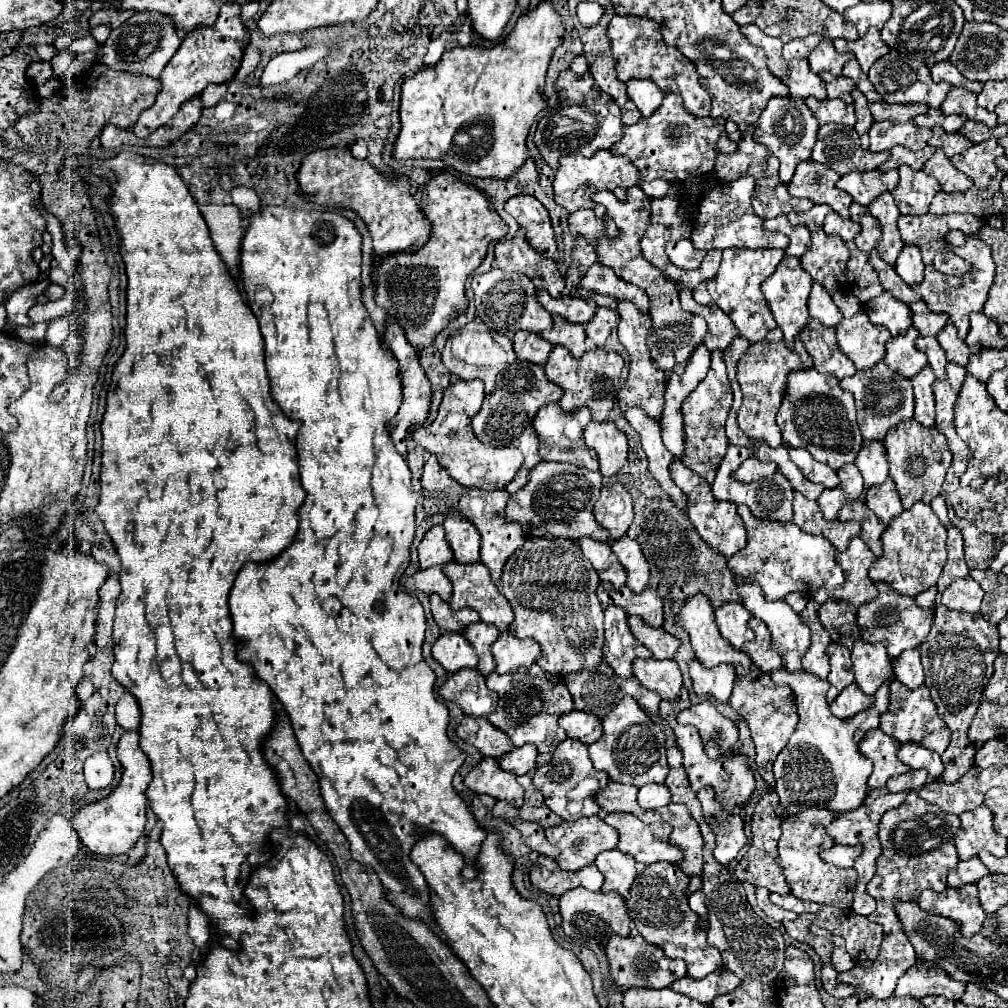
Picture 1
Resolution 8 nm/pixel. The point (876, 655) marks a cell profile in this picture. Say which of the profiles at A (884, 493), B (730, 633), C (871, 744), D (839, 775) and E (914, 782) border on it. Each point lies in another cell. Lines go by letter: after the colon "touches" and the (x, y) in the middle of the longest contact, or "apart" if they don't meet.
A: apart
B: apart
C: apart
D: touches (880, 685)
E: apart

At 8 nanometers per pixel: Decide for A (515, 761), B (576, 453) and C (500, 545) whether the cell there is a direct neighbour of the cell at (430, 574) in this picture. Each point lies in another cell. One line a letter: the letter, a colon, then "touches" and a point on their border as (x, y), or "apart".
A: apart
B: apart
C: apart

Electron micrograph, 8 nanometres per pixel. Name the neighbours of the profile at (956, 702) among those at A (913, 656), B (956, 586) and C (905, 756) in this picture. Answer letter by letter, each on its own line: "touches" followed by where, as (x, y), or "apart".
A: touches (921, 664)
B: touches (956, 610)
C: touches (943, 764)

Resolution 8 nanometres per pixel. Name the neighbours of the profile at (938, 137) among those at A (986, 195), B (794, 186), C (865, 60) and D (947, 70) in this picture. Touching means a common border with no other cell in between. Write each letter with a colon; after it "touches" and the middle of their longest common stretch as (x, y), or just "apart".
A: touches (962, 153)
B: apart
C: apart
D: apart

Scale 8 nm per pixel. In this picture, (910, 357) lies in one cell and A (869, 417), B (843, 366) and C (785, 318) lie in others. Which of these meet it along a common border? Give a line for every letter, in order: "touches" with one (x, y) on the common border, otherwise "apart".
A: touches (894, 370)
B: apart
C: apart

